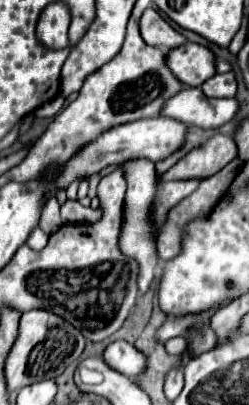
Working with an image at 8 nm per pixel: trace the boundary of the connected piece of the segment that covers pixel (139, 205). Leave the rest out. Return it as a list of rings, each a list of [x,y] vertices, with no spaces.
[[[135,159],[121,165],[127,177],[127,193],[125,193],[125,227],[121,227],[121,251],[131,259],[137,259],[139,273],[137,273],[137,287],[139,293],[145,295],[153,283],[153,269],[157,265],[157,251],[155,251],[155,235],[153,227],[149,227],[149,207],[153,207],[153,195],[157,193],[157,177],[155,177],[155,163],[147,159]]]

